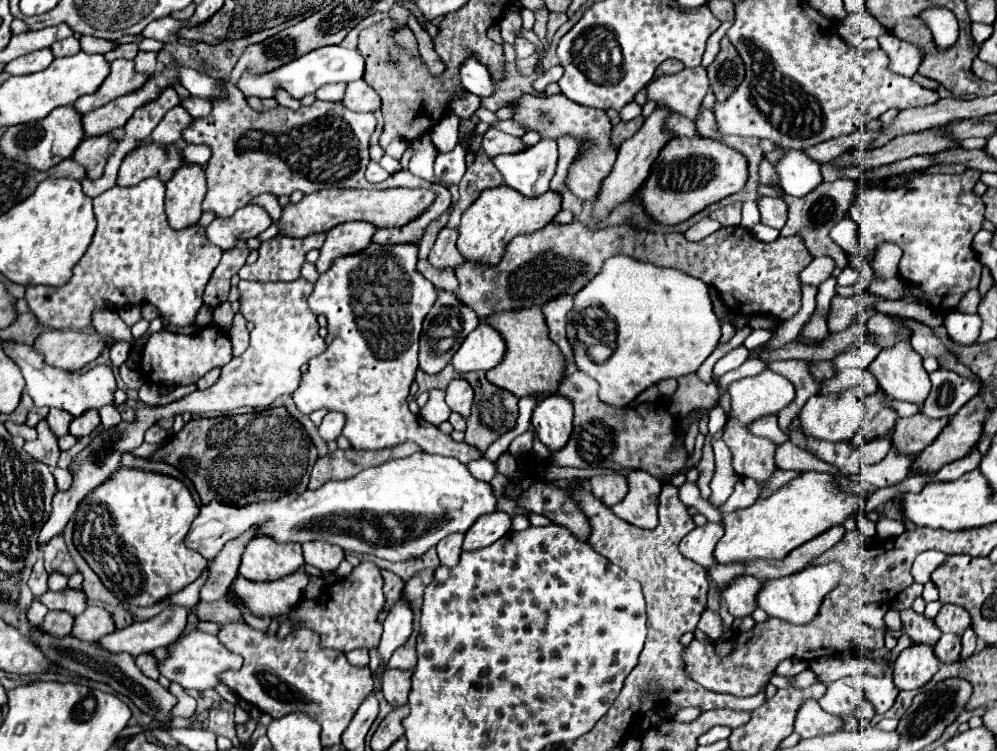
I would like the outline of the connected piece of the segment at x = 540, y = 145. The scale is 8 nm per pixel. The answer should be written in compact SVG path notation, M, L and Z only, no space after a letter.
M541 140L517 154L499 154L493 158L507 186L525 196L539 196L549 190L557 166L557 142Z

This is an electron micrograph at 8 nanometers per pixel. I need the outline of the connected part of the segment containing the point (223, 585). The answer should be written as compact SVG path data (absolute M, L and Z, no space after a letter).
M251 526L247 532L243 532L239 538L227 542L227 546L223 546L223 550L219 552L219 556L215 560L211 560L211 576L205 582L205 586L201 588L201 602L215 602L219 598L223 598L223 594L227 592L227 588L233 584L233 580L237 578L237 570L241 564L241 556L245 552L247 542L255 536L257 528Z

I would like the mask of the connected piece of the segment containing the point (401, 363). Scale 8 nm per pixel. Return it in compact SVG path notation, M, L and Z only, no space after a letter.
M371 242L365 250L357 254L335 258L331 268L319 276L307 302L311 312L325 314L329 322L327 326L329 334L325 338L327 350L309 362L307 372L301 376L301 384L293 394L293 402L303 414L311 414L319 408L325 408L329 412L341 412L345 416L343 436L355 450L383 450L411 440L419 444L421 450L427 454L453 456L459 462L469 464L471 460L483 458L483 452L467 442L455 442L449 434L443 434L437 426L413 414L407 406L409 388L419 368L417 354L419 354L421 324L437 298L435 286L415 268L417 256L419 256L417 242L385 244L385 246Z

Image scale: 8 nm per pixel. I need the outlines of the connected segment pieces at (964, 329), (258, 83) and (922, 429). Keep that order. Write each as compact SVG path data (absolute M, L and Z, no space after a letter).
M951 312L945 318L945 328L949 336L959 344L973 344L979 338L981 330L981 316L979 314L963 314L963 312Z
M323 46L317 48L297 60L293 60L291 64L285 64L283 68L263 74L263 76L251 76L251 74L243 74L243 78L239 80L239 90L245 96L257 96L257 98L273 98L275 88L281 86L285 88L293 98L303 98L305 94L315 92L319 86L329 84L329 82L353 82L353 80L361 80L365 74L365 60L357 50L349 50L343 46Z
M919 414L909 418L899 418L893 432L893 444L903 452L919 454L939 436L939 432L949 424L949 420L951 418L931 420Z

